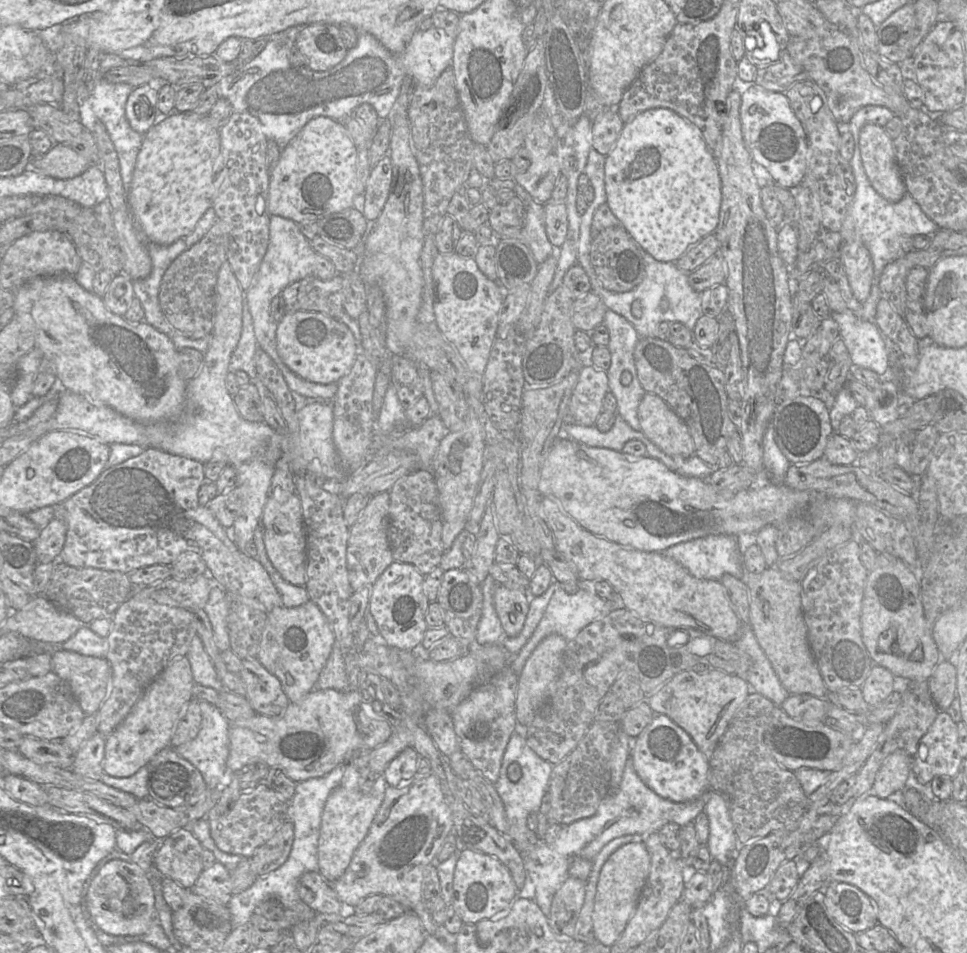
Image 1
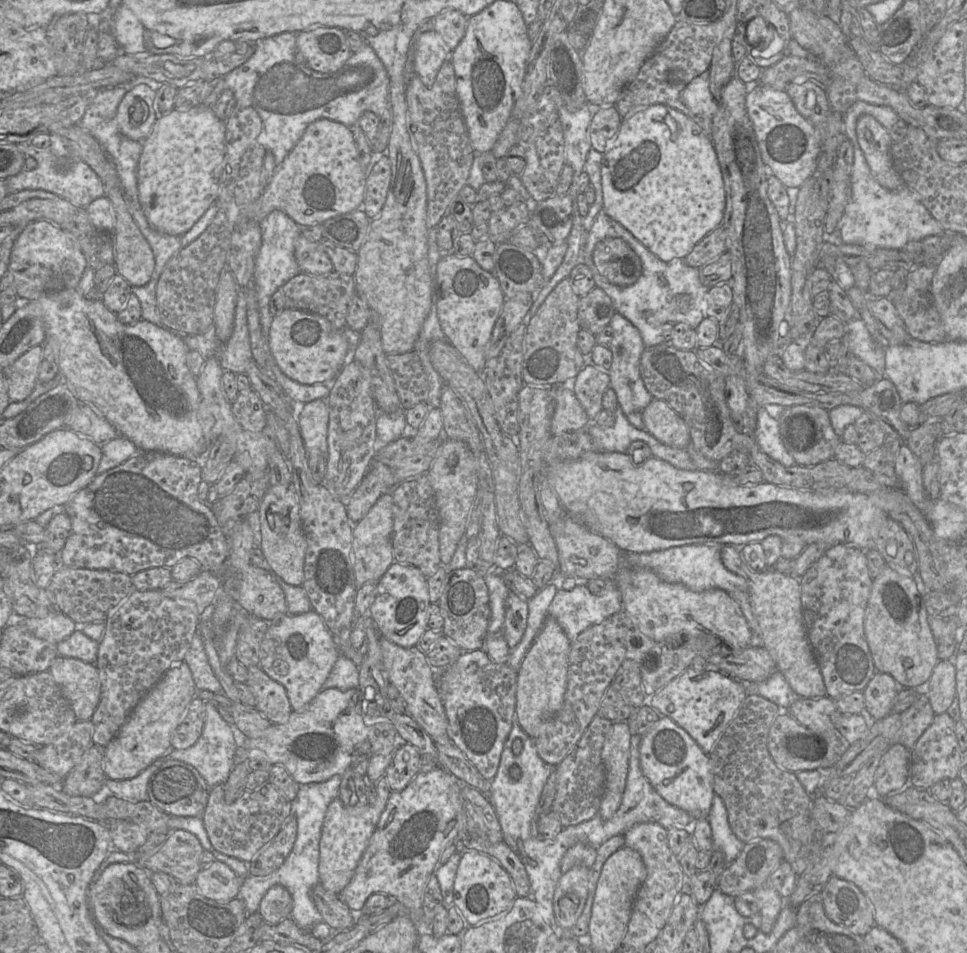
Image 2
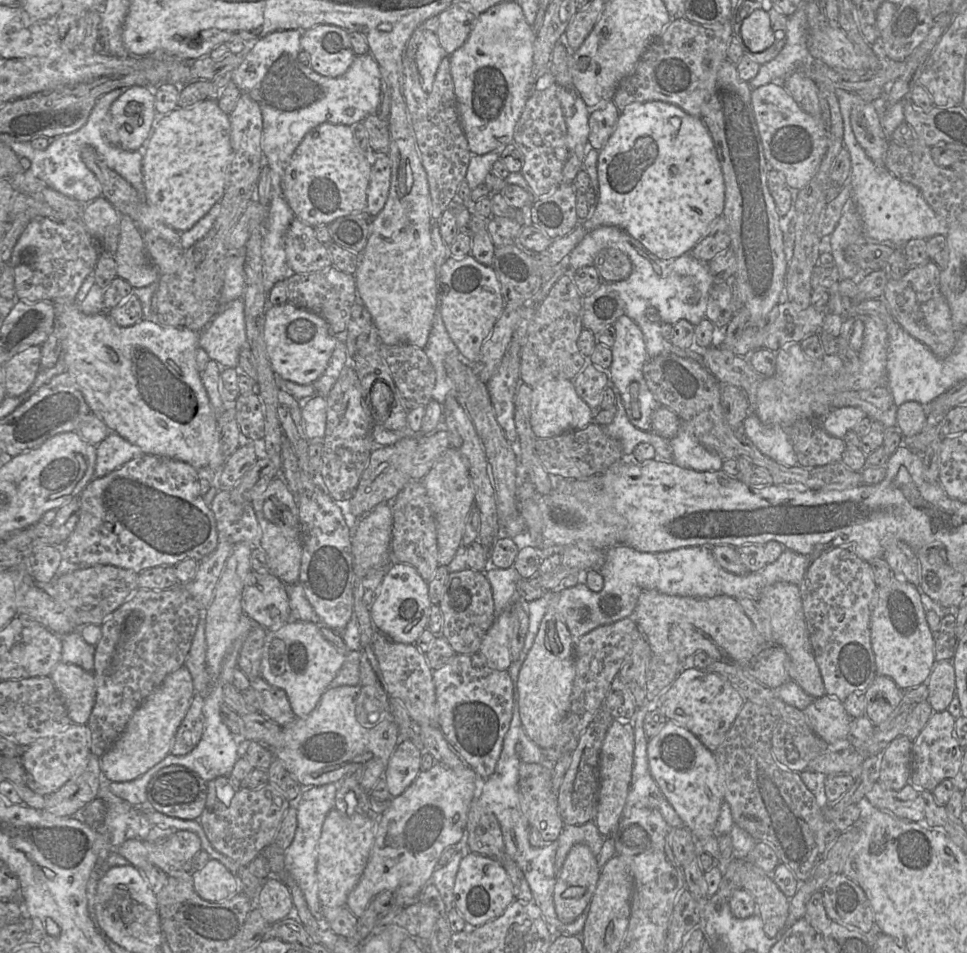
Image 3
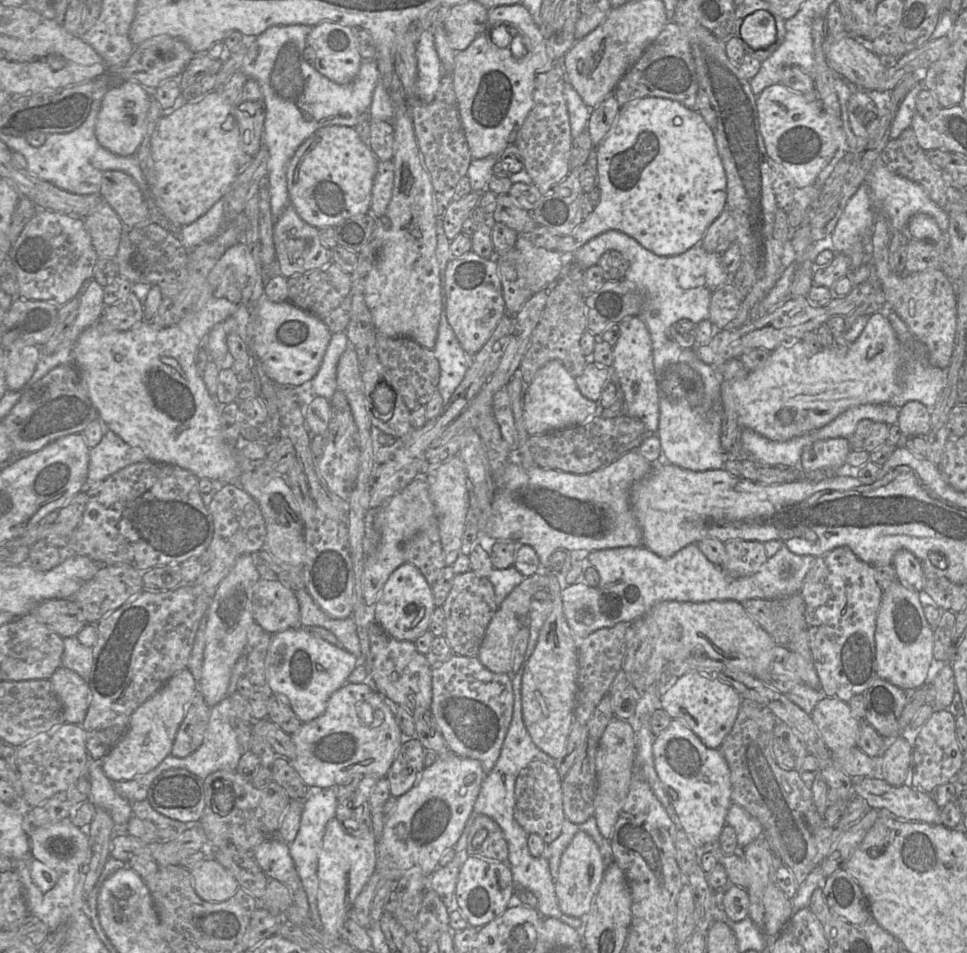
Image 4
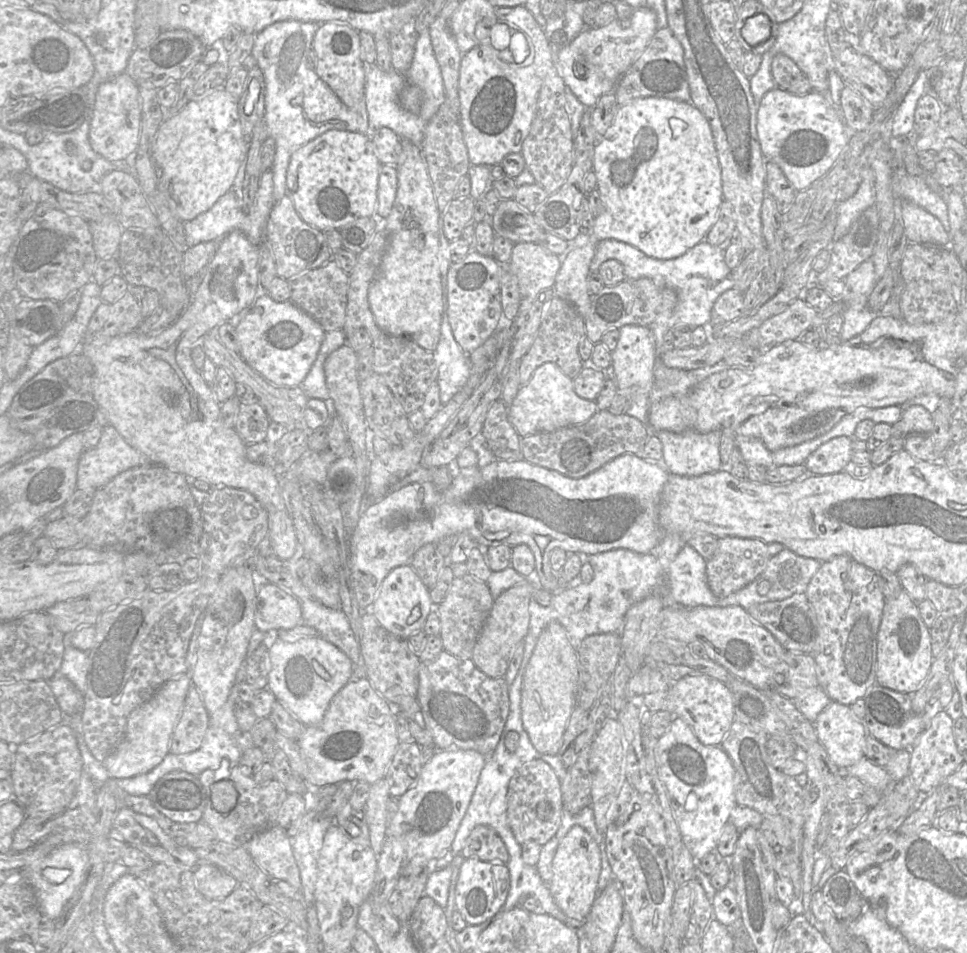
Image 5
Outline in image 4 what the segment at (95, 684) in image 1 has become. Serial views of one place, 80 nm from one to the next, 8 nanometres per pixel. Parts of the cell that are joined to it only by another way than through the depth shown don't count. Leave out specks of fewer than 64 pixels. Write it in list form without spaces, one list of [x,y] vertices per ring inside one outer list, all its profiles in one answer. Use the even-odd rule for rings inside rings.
[[[62,665],[54,671],[49,680],[63,707],[65,721],[81,725],[90,703],[89,683]]]

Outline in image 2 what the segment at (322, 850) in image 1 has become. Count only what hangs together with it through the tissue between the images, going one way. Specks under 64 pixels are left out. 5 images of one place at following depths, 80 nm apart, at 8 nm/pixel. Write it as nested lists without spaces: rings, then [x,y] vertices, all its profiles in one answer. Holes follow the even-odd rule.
[[[385,775],[376,782],[376,790],[377,799],[373,804],[363,807],[345,807],[337,797],[327,808],[319,843],[318,874],[320,883],[329,892],[339,895],[346,887],[369,844],[391,794]]]

